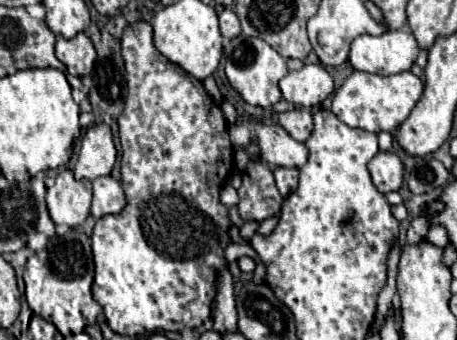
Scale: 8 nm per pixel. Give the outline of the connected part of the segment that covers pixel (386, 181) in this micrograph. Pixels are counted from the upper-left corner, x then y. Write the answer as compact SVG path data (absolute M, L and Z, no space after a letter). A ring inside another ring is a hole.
M378 152L370 162L368 170L374 186L386 194L398 190L404 182L404 164L394 152Z

